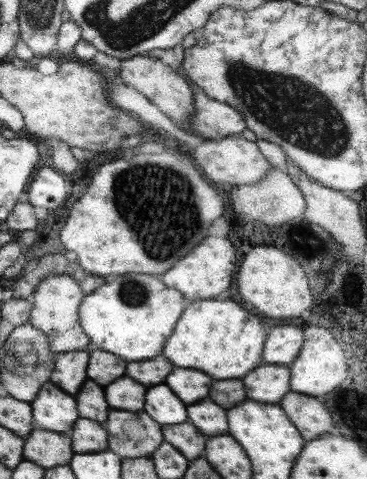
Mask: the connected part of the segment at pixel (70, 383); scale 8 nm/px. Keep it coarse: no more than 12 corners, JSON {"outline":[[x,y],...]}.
{"outline":[[88,351],[58,353],[51,382],[77,396],[89,380]]}

